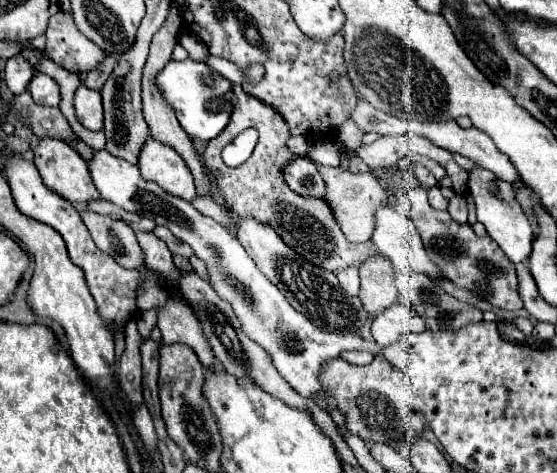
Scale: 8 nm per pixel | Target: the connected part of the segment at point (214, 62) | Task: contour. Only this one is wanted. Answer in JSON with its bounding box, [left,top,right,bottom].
[202,55,246,85]

